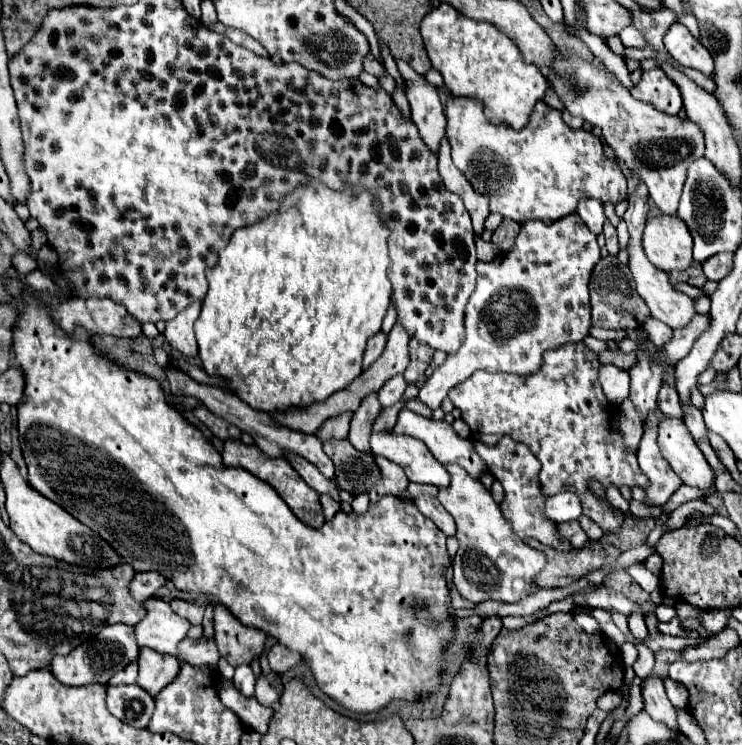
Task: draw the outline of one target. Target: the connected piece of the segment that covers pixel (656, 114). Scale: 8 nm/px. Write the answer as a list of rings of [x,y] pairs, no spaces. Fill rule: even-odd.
[[[557,50],[553,60],[547,80],[559,94],[567,112],[571,116],[581,116],[585,122],[599,128],[605,142],[613,148],[615,160],[621,160],[639,180],[643,180],[651,200],[665,216],[675,216],[687,168],[693,160],[701,158],[705,150],[699,126],[687,118],[681,120],[679,116],[663,114],[651,104],[635,100],[609,70],[587,62],[581,56]]]

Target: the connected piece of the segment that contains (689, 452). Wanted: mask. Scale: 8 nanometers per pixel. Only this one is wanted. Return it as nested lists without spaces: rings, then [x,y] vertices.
[[[663,416],[659,422],[657,444],[675,474],[683,478],[683,484],[699,488],[709,488],[713,484],[713,470],[691,438],[683,418]]]

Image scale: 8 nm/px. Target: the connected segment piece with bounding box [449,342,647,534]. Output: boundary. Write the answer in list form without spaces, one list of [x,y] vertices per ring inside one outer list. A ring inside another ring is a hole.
[[[563,344],[555,350],[545,352],[541,368],[533,374],[519,376],[507,372],[475,372],[471,378],[461,382],[449,392],[455,408],[461,410],[463,420],[471,428],[471,438],[479,438],[485,444],[495,444],[503,436],[523,440],[529,450],[539,458],[541,472],[539,480],[543,482],[543,492],[549,496],[575,490],[581,496],[583,514],[595,520],[605,534],[619,532],[623,524],[621,514],[613,514],[609,506],[597,500],[589,488],[587,480],[595,478],[603,486],[647,486],[647,478],[639,470],[635,452],[623,446],[619,423],[619,413],[613,408],[597,382],[599,360],[597,354],[579,344]]]

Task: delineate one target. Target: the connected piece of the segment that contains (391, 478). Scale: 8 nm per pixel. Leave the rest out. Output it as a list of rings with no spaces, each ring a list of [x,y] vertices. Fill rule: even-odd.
[[[375,456],[375,462],[379,464],[381,480],[379,480],[379,484],[369,492],[370,501],[375,502],[379,500],[381,494],[383,494],[383,496],[387,496],[387,494],[403,496],[403,492],[405,492],[407,486],[409,486],[409,480],[407,480],[407,476],[403,474],[403,470],[401,470],[397,464],[393,464],[393,462],[389,462],[389,460],[381,458],[381,456]]]

